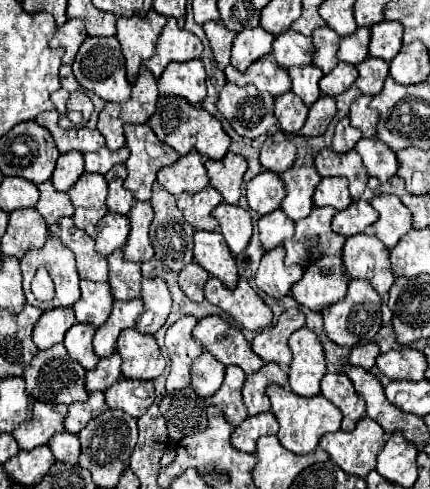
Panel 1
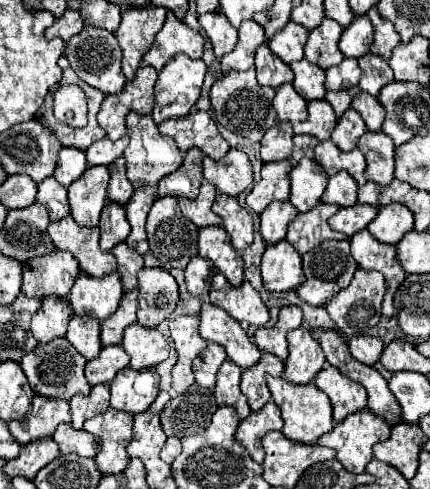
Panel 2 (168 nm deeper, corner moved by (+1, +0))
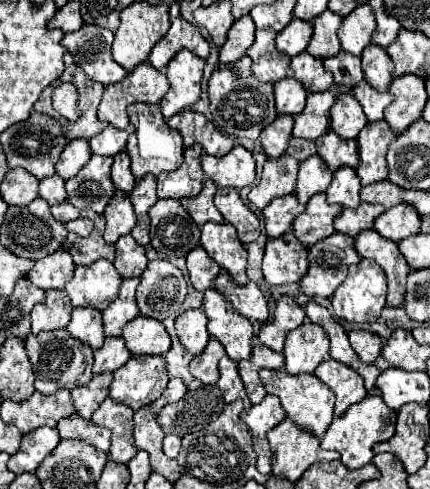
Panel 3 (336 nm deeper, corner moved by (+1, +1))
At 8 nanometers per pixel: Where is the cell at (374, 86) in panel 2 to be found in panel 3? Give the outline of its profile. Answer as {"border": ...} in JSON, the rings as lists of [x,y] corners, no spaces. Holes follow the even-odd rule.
{"border":[[[367,45],[367,49],[363,49],[361,53],[361,61],[367,83],[371,83],[373,89],[387,91],[387,85],[393,79],[391,75],[393,65],[391,65],[391,57],[387,57],[387,51],[379,45]]]}

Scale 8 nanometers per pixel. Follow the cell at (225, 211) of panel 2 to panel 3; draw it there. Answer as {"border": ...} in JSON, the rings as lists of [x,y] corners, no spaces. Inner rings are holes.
{"border":[[[219,187],[215,193],[215,207],[221,211],[223,219],[237,229],[239,241],[247,247],[259,237],[259,219],[249,211],[249,207],[241,201],[235,189]]]}

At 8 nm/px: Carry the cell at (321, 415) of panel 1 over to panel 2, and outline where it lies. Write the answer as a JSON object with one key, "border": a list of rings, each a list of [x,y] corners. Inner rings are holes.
{"border":[[[267,376],[267,386],[271,390],[273,402],[281,408],[281,414],[283,414],[283,420],[285,420],[283,434],[287,438],[291,438],[293,442],[301,442],[301,444],[315,444],[319,436],[333,430],[335,420],[331,416],[331,410],[333,410],[331,402],[315,384],[297,386],[293,382],[287,382],[285,378]]]}

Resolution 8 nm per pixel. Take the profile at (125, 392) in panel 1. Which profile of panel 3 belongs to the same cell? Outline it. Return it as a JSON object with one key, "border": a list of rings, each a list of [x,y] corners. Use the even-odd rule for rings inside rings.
{"border":[[[131,357],[123,369],[113,373],[109,397],[117,403],[131,407],[133,411],[159,399],[169,377],[163,357]]]}

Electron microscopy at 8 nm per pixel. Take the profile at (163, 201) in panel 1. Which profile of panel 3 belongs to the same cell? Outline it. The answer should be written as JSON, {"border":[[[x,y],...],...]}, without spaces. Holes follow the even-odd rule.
{"border":[[[159,199],[151,209],[151,247],[163,259],[187,257],[199,245],[199,227],[175,199]]]}

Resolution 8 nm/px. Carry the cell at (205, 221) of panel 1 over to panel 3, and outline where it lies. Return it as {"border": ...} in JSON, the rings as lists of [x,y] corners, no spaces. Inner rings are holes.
{"border":[[[207,179],[203,183],[203,189],[197,197],[191,197],[191,199],[183,199],[181,205],[183,209],[191,215],[191,219],[201,227],[203,223],[207,221],[213,221],[213,223],[223,223],[223,217],[219,213],[219,209],[213,205],[213,195],[215,195],[215,183],[211,179]]]}

